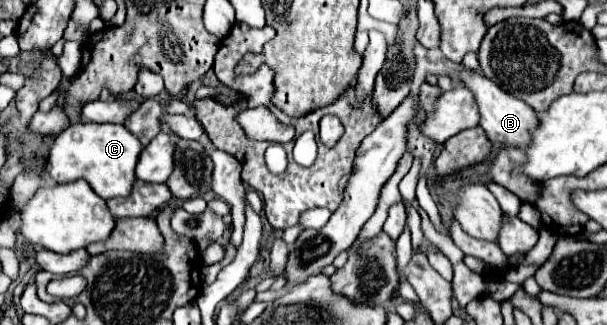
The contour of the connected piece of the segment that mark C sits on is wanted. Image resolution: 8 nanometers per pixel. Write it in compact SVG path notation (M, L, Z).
M79 122L71 124L67 130L57 134L51 154L47 172L55 182L75 182L79 178L85 178L91 188L105 200L115 196L127 196L131 194L135 178L135 164L139 160L139 154L143 150L143 144L139 138L135 138L125 126L121 124L89 124Z

